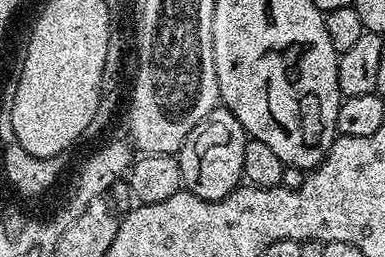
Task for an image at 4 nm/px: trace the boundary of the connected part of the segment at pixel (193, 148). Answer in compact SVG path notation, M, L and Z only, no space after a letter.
M224 106L213 108L184 138L176 153L185 191L205 200L219 200L232 194L243 183L244 146L248 137L244 126Z

